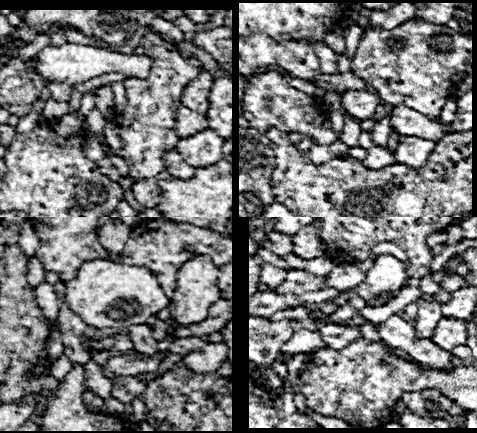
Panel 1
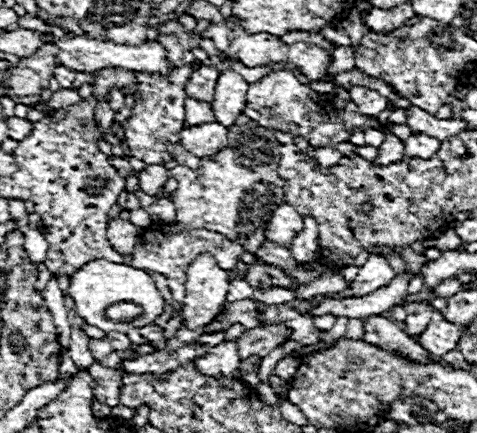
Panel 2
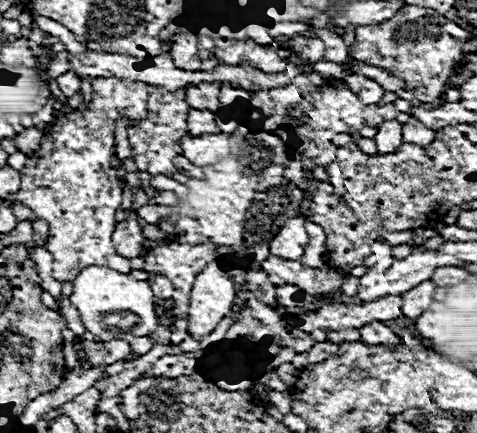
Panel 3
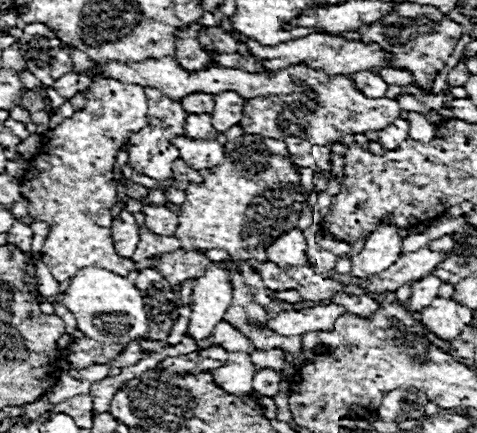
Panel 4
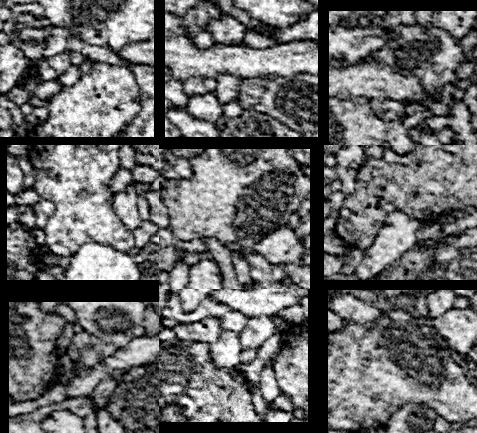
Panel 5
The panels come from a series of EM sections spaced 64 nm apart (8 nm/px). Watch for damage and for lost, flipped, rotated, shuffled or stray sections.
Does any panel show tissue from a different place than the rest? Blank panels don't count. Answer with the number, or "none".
none

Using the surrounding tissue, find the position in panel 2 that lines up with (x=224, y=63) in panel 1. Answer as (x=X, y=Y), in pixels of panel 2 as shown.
(x=231, y=54)

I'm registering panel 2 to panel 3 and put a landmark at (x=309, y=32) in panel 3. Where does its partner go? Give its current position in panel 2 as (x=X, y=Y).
(x=313, y=42)

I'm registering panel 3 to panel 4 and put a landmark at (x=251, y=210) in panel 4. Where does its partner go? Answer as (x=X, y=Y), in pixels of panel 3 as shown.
(x=253, y=207)

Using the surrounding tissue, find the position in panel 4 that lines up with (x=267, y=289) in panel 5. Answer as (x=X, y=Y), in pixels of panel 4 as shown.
(x=280, y=313)

